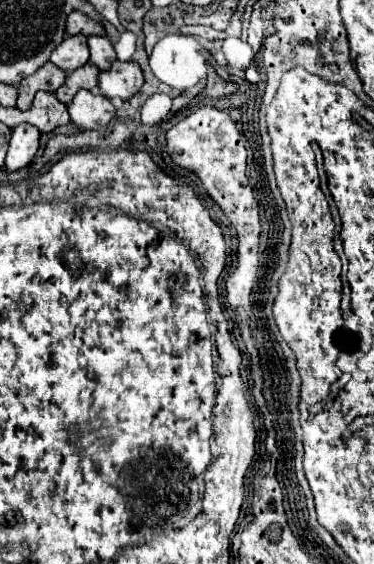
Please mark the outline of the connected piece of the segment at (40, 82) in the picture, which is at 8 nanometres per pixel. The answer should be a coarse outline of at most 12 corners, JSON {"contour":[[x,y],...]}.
{"contour":[[42,65],[18,85],[18,109],[32,105],[38,91],[54,93],[66,73]]}

